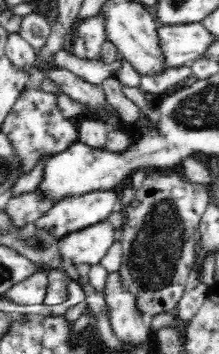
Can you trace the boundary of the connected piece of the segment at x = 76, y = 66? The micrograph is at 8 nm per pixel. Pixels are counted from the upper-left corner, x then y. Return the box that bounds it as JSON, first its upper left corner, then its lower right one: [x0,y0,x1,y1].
[53,51,122,87]

